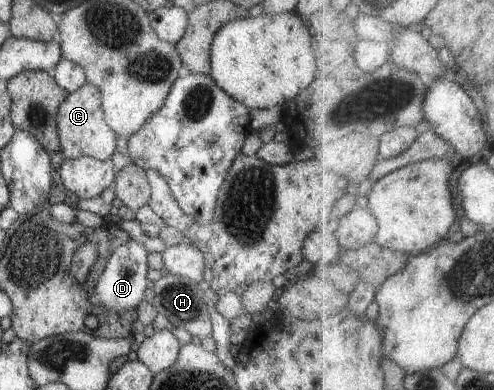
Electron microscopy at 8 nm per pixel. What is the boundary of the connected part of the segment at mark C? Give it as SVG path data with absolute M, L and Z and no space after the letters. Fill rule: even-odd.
M85 83L79 90L69 93L57 109L57 130L61 152L66 159L91 157L95 160L107 161L116 152L118 136L105 122L102 98L99 89L91 83Z

